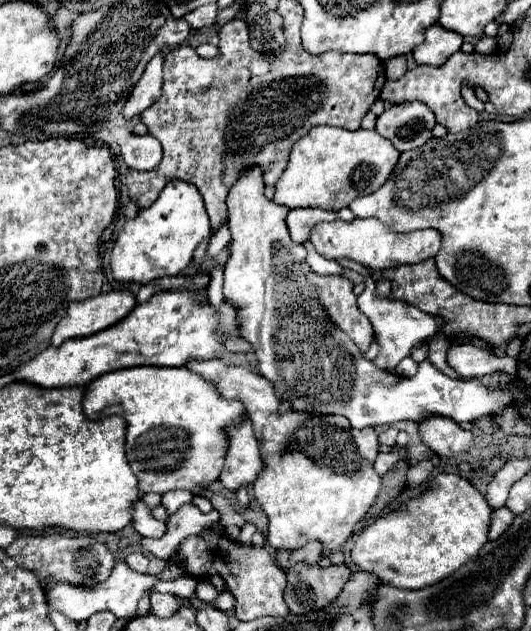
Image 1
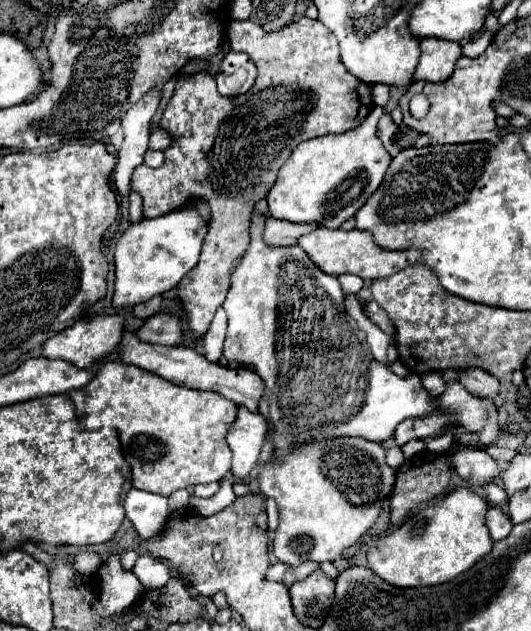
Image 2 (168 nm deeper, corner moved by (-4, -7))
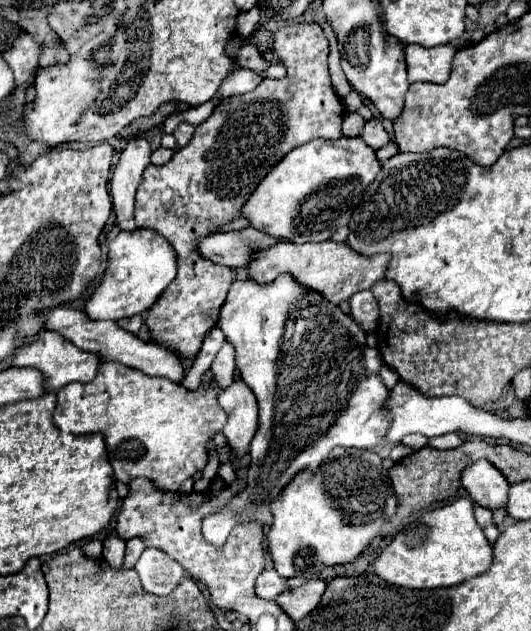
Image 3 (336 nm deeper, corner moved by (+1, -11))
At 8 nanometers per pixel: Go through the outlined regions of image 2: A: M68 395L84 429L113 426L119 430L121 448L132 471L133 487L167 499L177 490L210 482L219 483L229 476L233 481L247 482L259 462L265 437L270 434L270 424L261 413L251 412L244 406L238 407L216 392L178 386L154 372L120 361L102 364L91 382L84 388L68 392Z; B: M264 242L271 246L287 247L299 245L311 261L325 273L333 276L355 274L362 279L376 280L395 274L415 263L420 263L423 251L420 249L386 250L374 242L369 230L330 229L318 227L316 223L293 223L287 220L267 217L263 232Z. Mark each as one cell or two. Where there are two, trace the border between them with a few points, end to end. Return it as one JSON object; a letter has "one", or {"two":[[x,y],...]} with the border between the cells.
{"A":{"two":[[238,407],[236,417],[228,427],[225,435],[226,444],[231,452],[230,475]]},"B":{"two":[[318,227],[302,235],[297,240],[298,244]]}}

